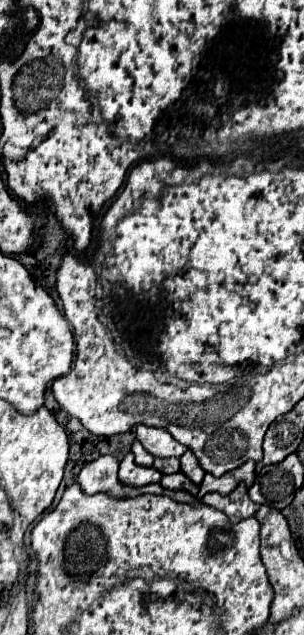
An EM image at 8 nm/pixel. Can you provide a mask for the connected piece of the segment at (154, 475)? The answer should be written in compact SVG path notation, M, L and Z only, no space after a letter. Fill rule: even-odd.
M128 452L124 456L124 460L120 462L120 472L118 472L120 480L124 484L130 484L130 486L144 486L144 484L150 484L150 482L158 482L162 478L162 472L156 470L156 468L146 468L146 466L140 466L134 462L134 454Z

